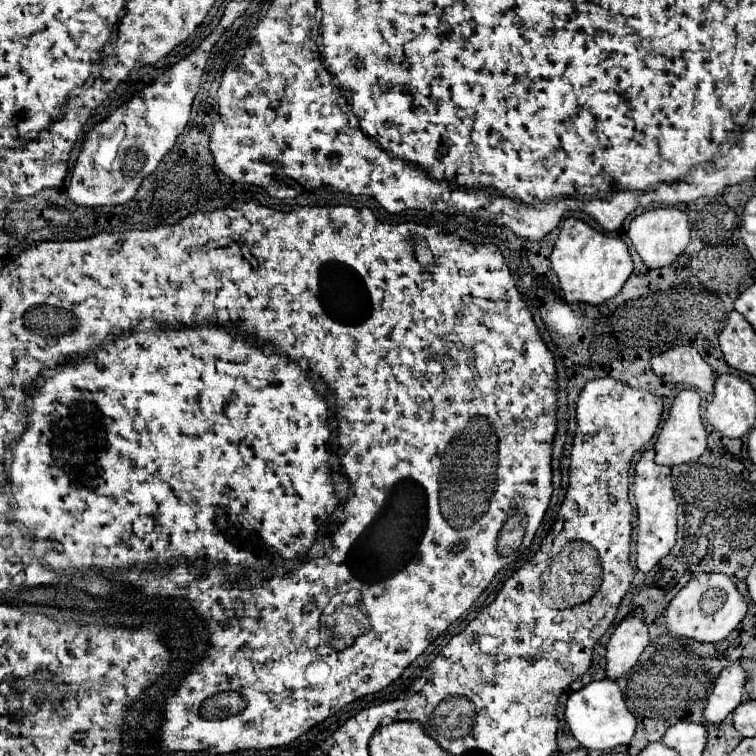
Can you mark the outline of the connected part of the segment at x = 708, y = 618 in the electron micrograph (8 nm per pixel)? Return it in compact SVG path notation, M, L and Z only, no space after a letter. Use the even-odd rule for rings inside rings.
M701 573L693 577L669 603L667 607L667 625L669 633L675 637L691 637L703 643L717 643L729 637L731 631L739 627L739 623L747 615L747 601L739 593L733 579L725 573Z

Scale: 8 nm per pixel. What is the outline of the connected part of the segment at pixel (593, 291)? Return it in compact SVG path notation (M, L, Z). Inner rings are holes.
M575 217L565 219L555 249L551 253L551 265L559 277L565 301L569 303L583 301L591 305L601 305L607 299L615 297L633 273L633 259L623 239L605 235Z

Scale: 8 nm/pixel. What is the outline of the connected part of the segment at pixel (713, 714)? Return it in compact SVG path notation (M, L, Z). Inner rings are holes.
M739 663L729 665L721 671L721 675L713 687L713 693L707 699L707 707L705 707L707 723L717 725L731 711L735 711L735 707L743 701L745 681L747 681L747 673Z

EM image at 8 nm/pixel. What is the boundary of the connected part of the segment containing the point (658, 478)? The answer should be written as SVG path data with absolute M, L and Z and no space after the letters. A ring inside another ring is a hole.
M649 449L641 455L635 465L635 485L633 495L639 515L639 535L637 535L637 567L649 573L675 545L677 535L677 501L673 497L671 469L655 463L655 451Z

